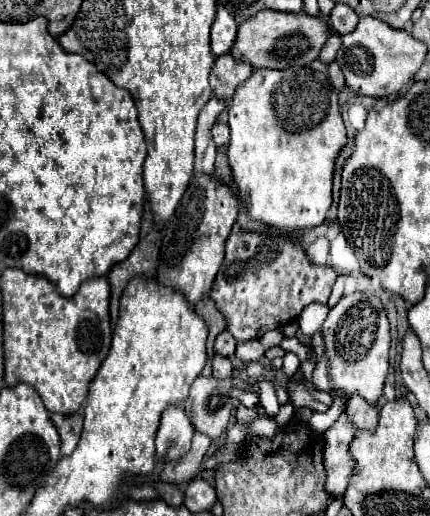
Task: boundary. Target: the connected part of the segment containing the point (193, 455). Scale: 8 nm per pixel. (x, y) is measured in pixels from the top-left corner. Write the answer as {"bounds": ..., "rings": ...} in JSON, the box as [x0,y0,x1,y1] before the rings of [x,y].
{"bounds":[160,433,212,485],"rings":[[[196,433],[194,439],[192,439],[192,447],[184,455],[184,459],[180,459],[176,463],[166,463],[164,465],[160,481],[164,481],[164,483],[176,483],[176,485],[190,483],[198,475],[198,471],[200,471],[200,467],[204,463],[204,457],[206,457],[206,453],[210,449],[210,445],[212,445],[212,441],[206,435]]]}

